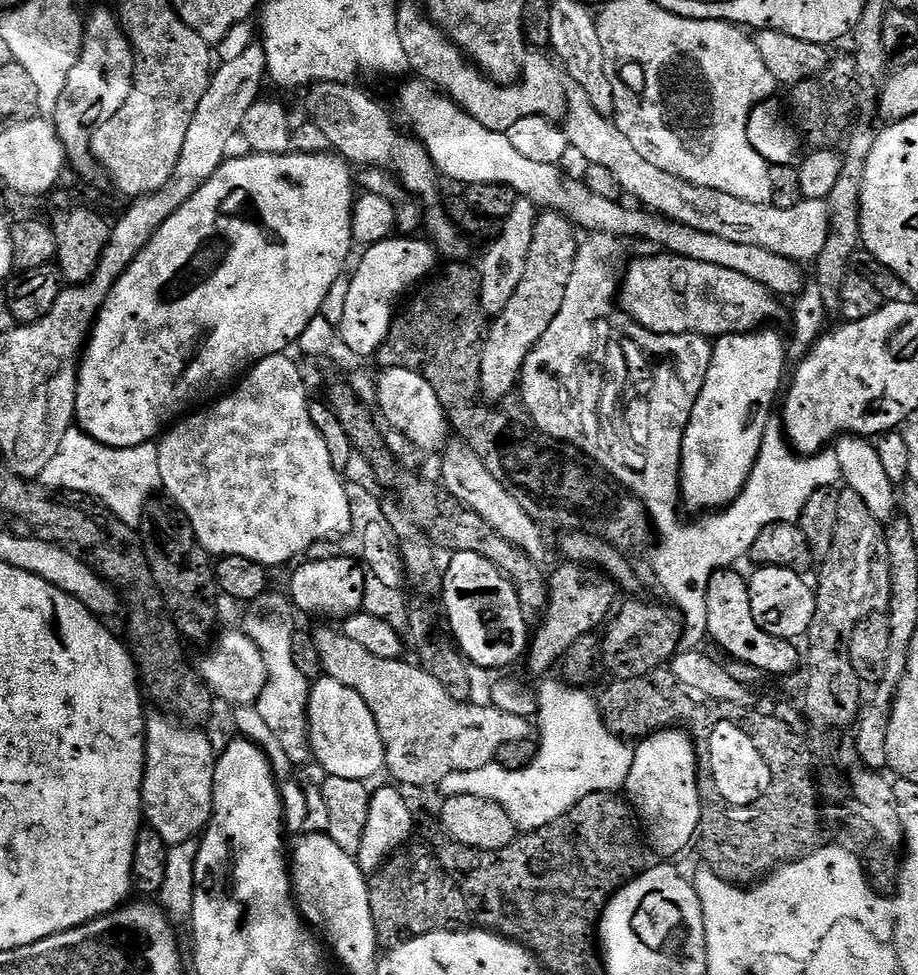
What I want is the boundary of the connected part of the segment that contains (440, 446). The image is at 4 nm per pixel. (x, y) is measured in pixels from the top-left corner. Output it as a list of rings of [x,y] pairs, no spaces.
[[[385,368],[379,373],[375,381],[376,399],[375,403],[380,404],[379,415],[384,415],[383,423],[389,429],[407,438],[408,442],[421,453],[445,451],[450,440],[450,425],[448,413],[438,402],[438,394],[434,394],[434,386],[422,378],[420,372],[411,372],[405,368]]]

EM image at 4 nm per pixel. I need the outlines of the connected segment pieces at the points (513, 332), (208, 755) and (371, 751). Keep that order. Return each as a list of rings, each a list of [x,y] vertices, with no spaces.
[[[547,210],[537,215],[530,254],[526,258],[526,274],[522,274],[522,282],[518,282],[514,298],[506,302],[506,310],[491,321],[484,338],[480,359],[480,396],[489,405],[499,405],[496,404],[499,400],[517,391],[526,358],[542,334],[550,330],[550,322],[554,322],[558,310],[562,310],[562,298],[566,298],[566,286],[570,286],[570,278],[574,274],[578,251],[576,235],[577,229],[564,216]]]
[[[156,710],[144,722],[144,781],[140,787],[144,803],[143,819],[147,827],[152,828],[169,846],[195,841],[208,826],[212,816],[214,798],[214,774],[216,773],[217,753],[212,753],[212,744],[208,741],[207,731],[189,728],[180,723],[175,716]]]
[[[321,675],[312,684],[312,692],[308,696],[308,737],[312,743],[315,763],[320,763],[328,776],[368,782],[371,781],[371,776],[385,771],[382,734],[378,734],[378,722],[374,722],[370,706],[366,706],[366,702],[362,702],[362,698],[354,690],[350,690],[350,686],[342,686],[342,682],[334,682],[334,678],[329,676]]]

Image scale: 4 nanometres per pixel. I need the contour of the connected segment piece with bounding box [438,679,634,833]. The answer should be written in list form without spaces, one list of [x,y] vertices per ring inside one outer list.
[[[545,679],[543,681],[545,684],[538,688],[540,701],[538,736],[540,732],[540,740],[538,739],[536,757],[530,767],[523,768],[521,772],[507,772],[502,765],[493,762],[478,770],[455,772],[440,780],[438,791],[441,792],[441,797],[473,796],[494,802],[510,816],[521,833],[526,833],[562,818],[562,814],[566,814],[579,800],[590,794],[595,792],[619,793],[627,785],[632,765],[633,745],[617,736],[604,723],[598,704],[596,708],[594,701],[583,700],[579,691],[573,690],[567,683],[559,679],[558,681],[547,680]]]

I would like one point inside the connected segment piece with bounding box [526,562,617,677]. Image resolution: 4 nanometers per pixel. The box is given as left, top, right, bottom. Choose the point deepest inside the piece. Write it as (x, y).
(577, 603)

